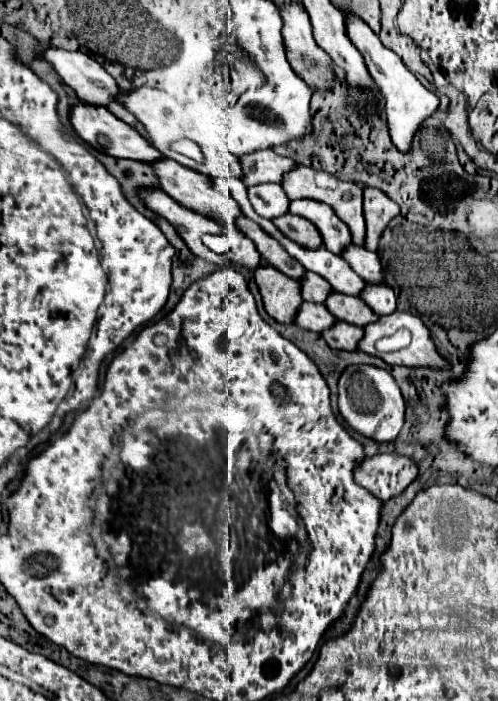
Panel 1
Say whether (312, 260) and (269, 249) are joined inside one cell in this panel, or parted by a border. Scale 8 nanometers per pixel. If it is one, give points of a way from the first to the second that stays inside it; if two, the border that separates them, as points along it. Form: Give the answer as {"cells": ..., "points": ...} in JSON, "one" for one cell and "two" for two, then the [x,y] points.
{"cells":"two","points":[[294,259],[296,259],[297,262],[300,262],[301,266],[304,266],[304,269],[307,272]]}

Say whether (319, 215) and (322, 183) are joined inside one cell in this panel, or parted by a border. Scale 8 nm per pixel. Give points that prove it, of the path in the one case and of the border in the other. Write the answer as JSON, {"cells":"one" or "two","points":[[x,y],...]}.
{"cells":"two","points":[[293,201],[309,199],[313,202],[325,203],[325,206],[332,208],[333,214],[336,214],[337,218],[340,218],[341,222],[346,224]]}

